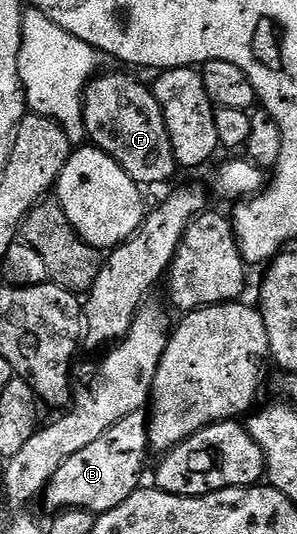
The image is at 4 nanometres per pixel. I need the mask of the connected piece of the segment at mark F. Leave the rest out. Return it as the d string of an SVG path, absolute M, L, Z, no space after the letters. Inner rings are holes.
M100 72L92 78L83 92L83 129L90 145L96 146L101 152L105 152L140 187L159 186L162 182L167 182L177 171L177 163L173 156L173 150L169 144L169 136L165 128L165 118L161 112L161 104L157 104L155 91L150 85L138 82L131 74L106 74Z

